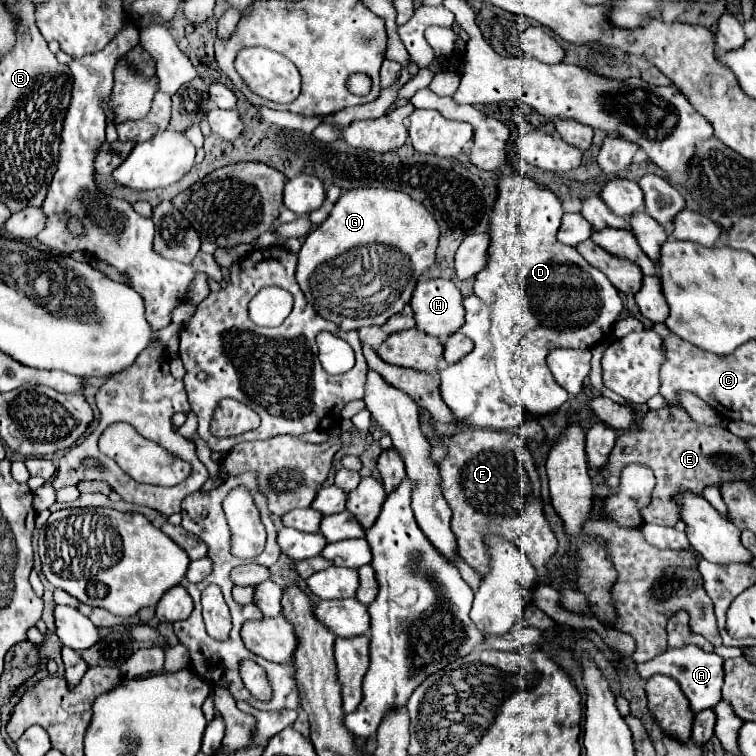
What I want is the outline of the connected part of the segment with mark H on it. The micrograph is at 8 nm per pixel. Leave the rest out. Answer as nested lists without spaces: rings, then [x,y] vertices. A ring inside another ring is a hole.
[[[420,280],[410,306],[414,310],[416,328],[426,334],[448,338],[464,324],[462,294],[452,280]]]

